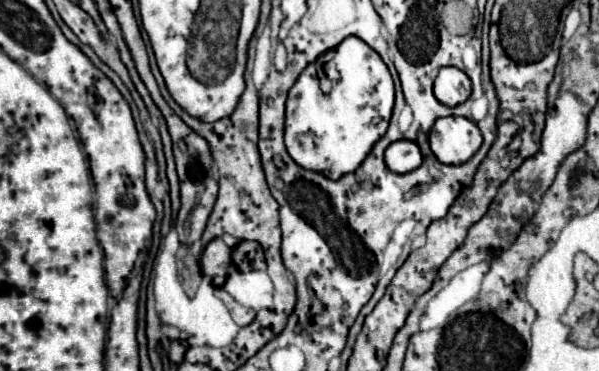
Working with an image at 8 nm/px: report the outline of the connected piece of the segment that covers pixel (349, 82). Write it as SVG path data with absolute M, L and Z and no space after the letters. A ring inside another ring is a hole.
M347 37L335 51L307 65L291 87L284 127L287 152L299 167L337 181L355 171L371 153L373 145L385 135L393 103L393 79L379 53L367 47L359 37ZM323 75L331 83L327 93L321 85Z

